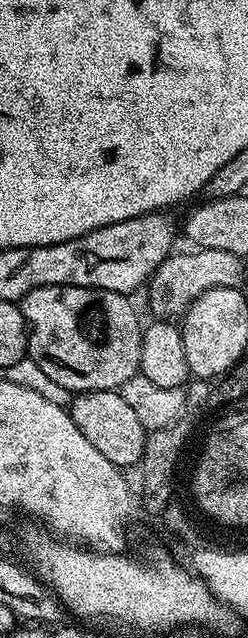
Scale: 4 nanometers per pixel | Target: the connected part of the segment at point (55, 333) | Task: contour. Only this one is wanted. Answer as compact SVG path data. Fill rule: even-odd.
M47 286L46 288L34 288L25 298L20 299L18 305L24 314L24 325L28 328L28 353L27 357L34 360L38 367L46 372L57 384L62 384L73 392L90 391L90 390L115 390L119 391L126 380L130 380L134 375L140 373L140 357L142 356L142 322L136 319L136 310L128 303L129 299L118 292L109 290L99 290L98 288L82 288L81 286Z

